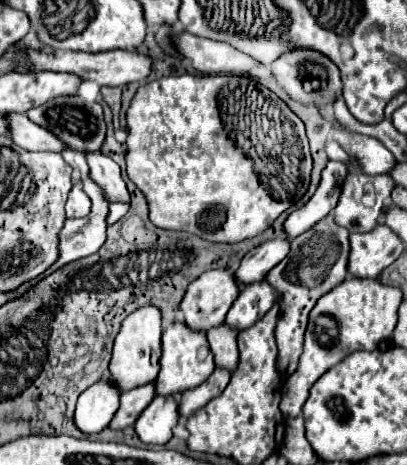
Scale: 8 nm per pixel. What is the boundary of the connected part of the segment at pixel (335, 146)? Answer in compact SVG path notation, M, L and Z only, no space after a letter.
M327 141L325 144L325 149L329 159L345 161L345 163L349 165L349 169L351 169L351 161L349 161L348 154L341 148L341 146L337 142Z

